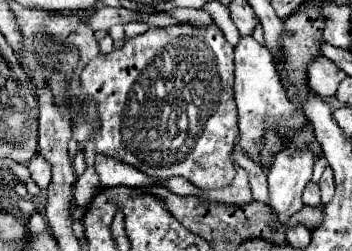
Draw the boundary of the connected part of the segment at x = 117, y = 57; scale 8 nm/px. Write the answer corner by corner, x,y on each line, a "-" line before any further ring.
184,24
154,28
140,36
128,38
120,50
98,56
84,66
80,72
80,88
96,102
100,112
100,128
92,140
82,144
86,170
76,178
74,186
78,206
88,208
100,188
100,180
94,170
98,154
130,164
158,182
182,176
204,190
224,188
232,182
236,174
232,150
238,136
236,102
232,94
232,46
214,24
208,28

